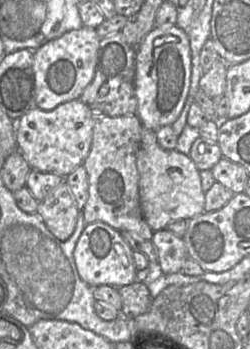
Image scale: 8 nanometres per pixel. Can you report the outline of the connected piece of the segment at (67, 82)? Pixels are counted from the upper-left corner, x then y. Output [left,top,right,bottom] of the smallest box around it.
[33,27,101,110]

